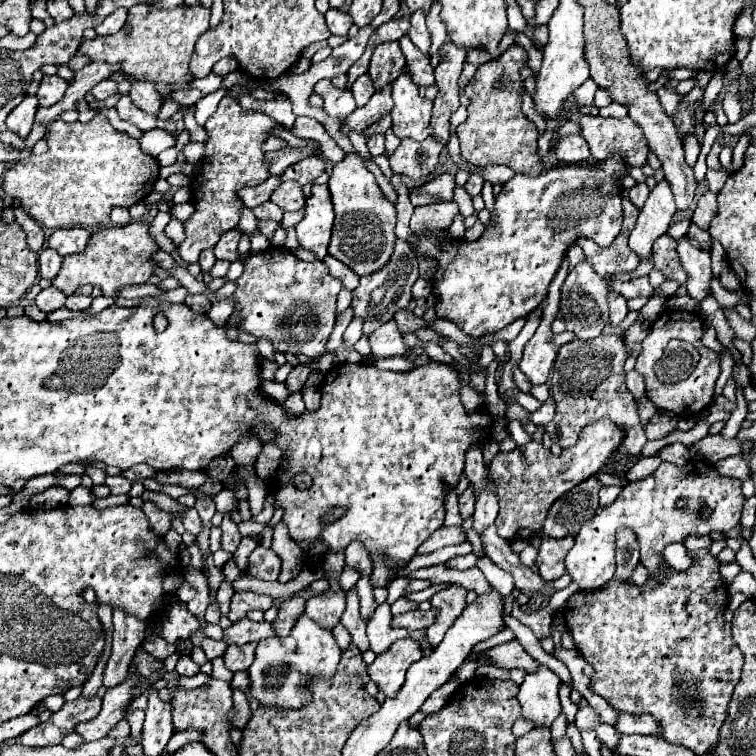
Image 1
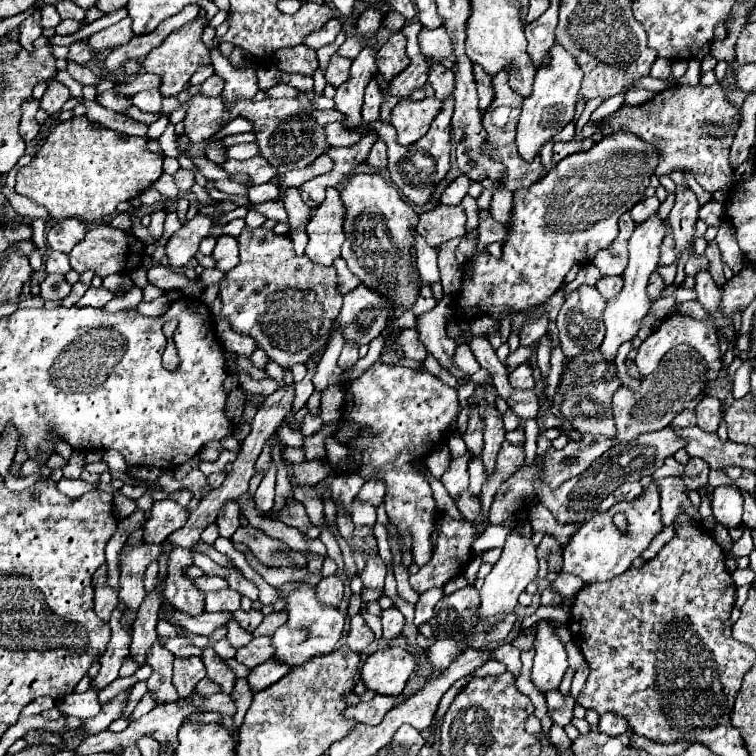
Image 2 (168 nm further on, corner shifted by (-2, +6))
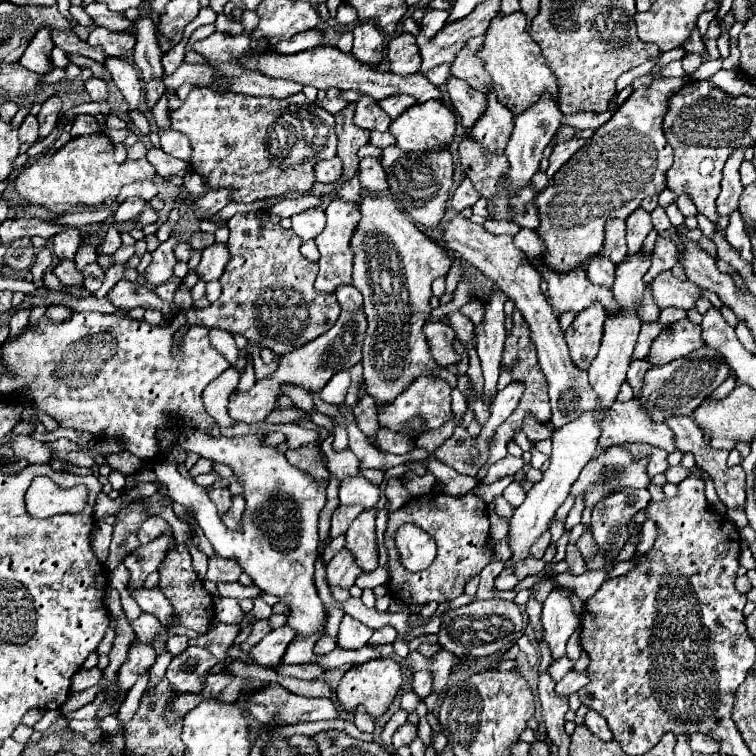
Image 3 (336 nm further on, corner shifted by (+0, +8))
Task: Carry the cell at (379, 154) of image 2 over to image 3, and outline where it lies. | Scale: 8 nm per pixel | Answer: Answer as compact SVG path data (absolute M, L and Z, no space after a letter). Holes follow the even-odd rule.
M362 158L360 160L360 184L368 192L382 192L388 188L386 174L376 158Z

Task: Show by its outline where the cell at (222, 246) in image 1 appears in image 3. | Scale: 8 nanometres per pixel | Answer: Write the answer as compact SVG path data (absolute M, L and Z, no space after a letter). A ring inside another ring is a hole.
M212 244L202 252L202 260L196 266L196 274L200 280L210 282L210 280L218 280L228 264L228 252L226 252L226 244Z

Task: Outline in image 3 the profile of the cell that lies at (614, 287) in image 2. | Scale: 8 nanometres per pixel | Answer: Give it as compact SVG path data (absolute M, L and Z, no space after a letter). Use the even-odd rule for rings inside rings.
M592 256L588 260L588 266L586 266L586 272L588 272L588 278L594 282L594 284L600 284L600 286L612 286L614 284L614 270L616 270L616 264L612 264L608 258L602 258L602 256Z

